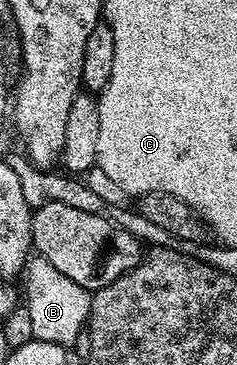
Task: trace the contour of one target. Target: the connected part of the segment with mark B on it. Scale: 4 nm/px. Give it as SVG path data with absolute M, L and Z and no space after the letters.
M36 254L30 255L29 259L25 262L23 269L24 280L25 300L23 300L23 304L24 307L31 310L33 338L43 342L55 342L56 344L66 346L76 345L76 340L80 336L82 339L89 323L89 307L93 301L90 289L79 286L79 282L71 282L71 278L67 278L67 274L59 274L59 270L55 270L55 266L51 266L51 262L47 262L47 258Z

